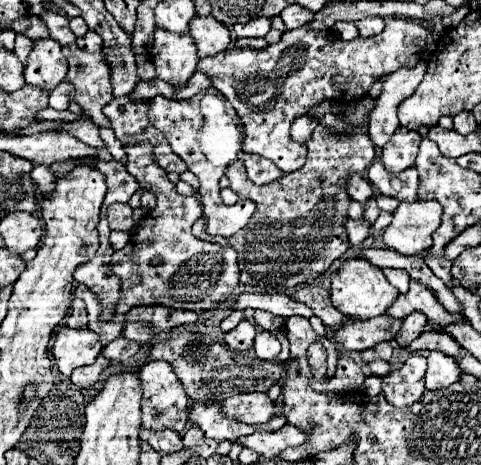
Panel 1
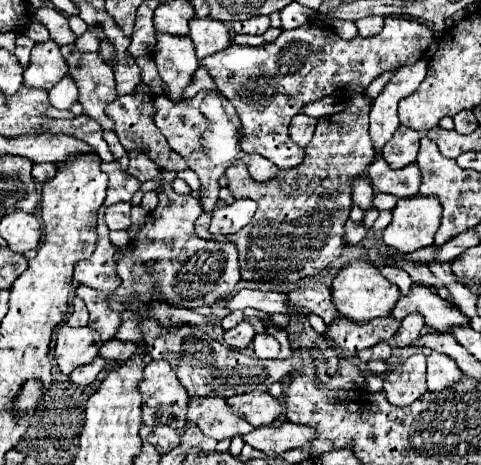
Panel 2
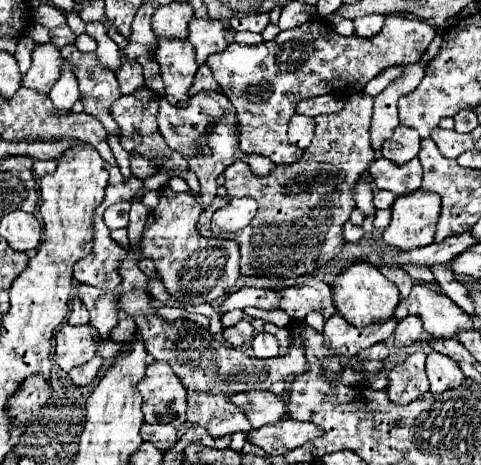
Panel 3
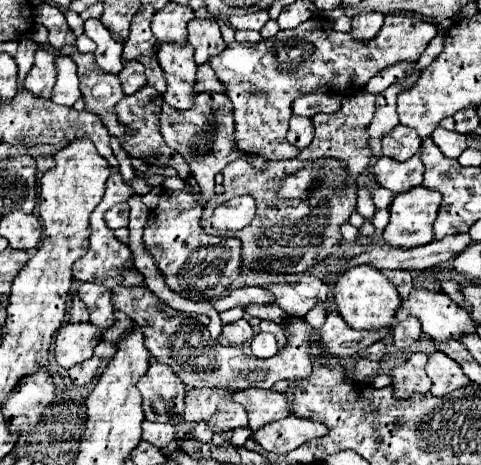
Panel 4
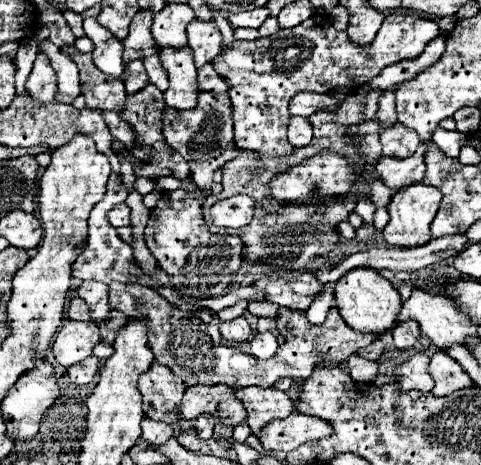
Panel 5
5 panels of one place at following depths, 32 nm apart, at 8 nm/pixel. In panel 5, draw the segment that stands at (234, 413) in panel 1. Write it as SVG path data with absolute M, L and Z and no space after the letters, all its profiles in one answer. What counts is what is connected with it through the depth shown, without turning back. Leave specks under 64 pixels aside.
M240 388L236 392L236 398L244 402L244 408L248 412L248 426L252 432L260 432L268 422L276 418L286 418L294 410L294 400L288 396L288 392L282 392L278 388Z

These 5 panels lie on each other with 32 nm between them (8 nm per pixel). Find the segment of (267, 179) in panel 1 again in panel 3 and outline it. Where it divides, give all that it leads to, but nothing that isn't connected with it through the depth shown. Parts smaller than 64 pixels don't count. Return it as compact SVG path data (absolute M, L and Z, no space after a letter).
M240 154L240 158L246 160L250 164L252 172L258 174L258 176L264 176L264 174L268 174L272 170L272 162L268 158L264 158L264 156L258 156L258 154Z

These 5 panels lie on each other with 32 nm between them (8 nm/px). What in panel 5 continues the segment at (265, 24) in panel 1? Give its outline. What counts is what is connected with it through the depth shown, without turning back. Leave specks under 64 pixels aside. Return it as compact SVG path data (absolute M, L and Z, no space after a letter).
M260 6L260 8L244 10L244 12L238 12L238 14L230 14L228 22L232 24L232 28L238 28L238 26L258 28L268 18L268 14L270 14L270 10L266 6Z

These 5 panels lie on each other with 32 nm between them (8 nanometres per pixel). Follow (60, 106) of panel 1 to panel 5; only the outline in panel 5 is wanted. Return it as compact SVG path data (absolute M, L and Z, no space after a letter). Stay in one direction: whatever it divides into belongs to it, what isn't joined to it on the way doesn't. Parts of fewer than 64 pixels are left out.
M40 40L38 48L50 58L50 64L58 74L58 100L64 104L72 104L72 100L80 94L76 64L66 54L62 54L60 48L56 48L50 40Z

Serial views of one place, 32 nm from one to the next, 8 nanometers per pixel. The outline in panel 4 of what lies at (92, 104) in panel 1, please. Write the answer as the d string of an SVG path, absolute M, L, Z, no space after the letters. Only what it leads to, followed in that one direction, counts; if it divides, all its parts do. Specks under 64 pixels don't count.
M64 46L60 48L60 52L70 56L78 66L80 92L86 102L86 110L98 114L114 138L118 138L120 142L126 140L128 132L124 132L124 124L116 120L114 112L114 106L124 98L124 90L118 76L102 72L96 66L94 56L78 52L76 46Z

